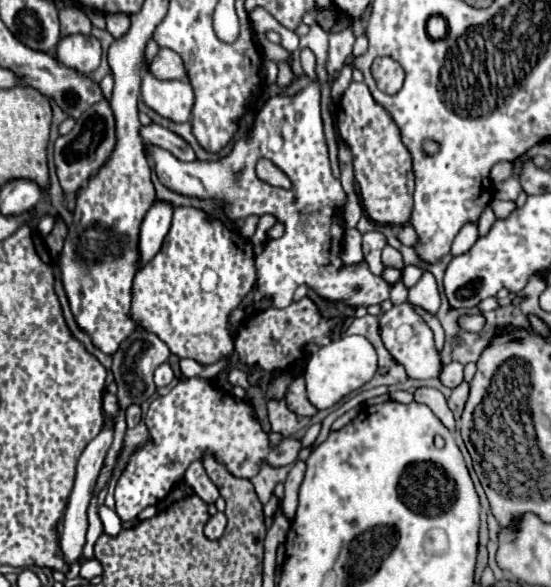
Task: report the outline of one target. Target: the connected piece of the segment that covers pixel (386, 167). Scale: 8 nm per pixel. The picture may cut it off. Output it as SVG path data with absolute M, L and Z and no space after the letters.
M352 81L338 103L338 133L352 149L356 181L366 215L380 225L404 225L412 213L412 157L402 145L400 129L394 125L386 109L372 99L364 83Z

